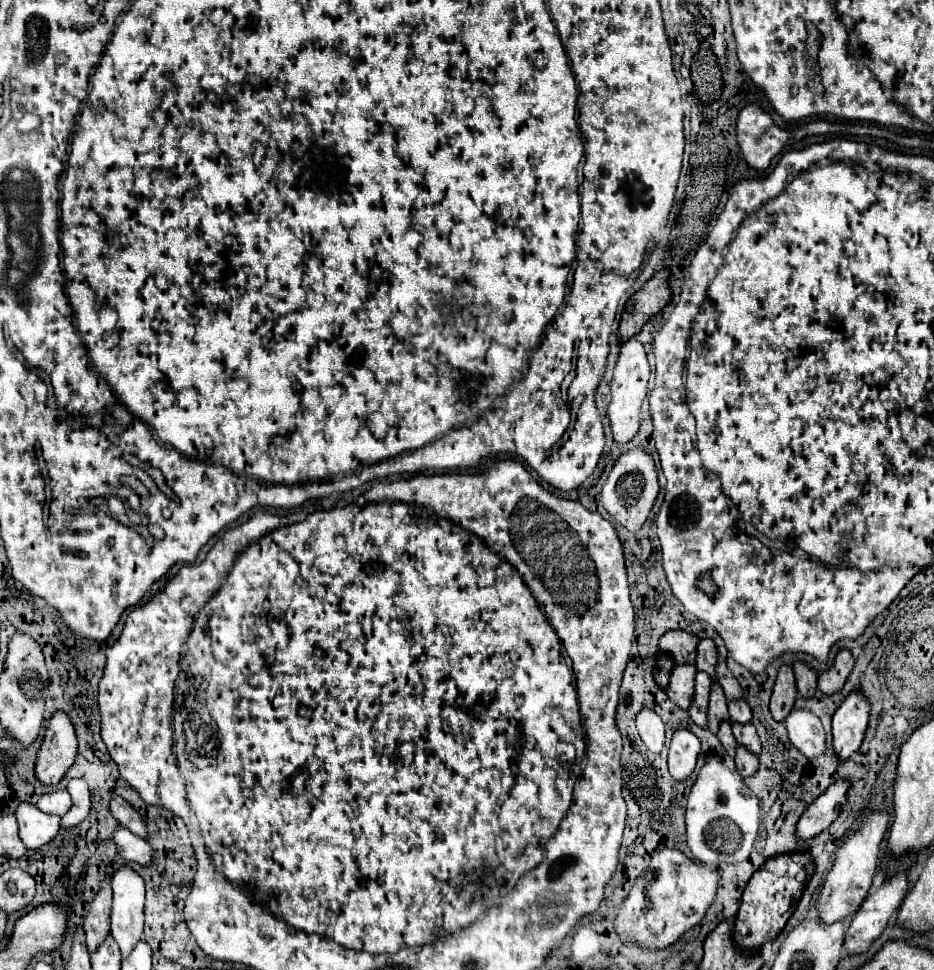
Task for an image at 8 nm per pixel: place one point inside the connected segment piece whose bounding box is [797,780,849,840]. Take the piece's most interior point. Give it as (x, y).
(826, 808)

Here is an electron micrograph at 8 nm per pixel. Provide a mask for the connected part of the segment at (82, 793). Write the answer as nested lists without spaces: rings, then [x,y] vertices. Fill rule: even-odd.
[[[69,780],[67,786],[71,798],[73,798],[73,806],[71,810],[61,818],[61,826],[63,828],[71,828],[77,826],[79,822],[83,822],[91,810],[91,792],[87,788],[85,780]]]

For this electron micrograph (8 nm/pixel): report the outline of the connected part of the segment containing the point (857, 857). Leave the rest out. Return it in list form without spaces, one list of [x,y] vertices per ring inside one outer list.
[[[873,812],[871,816],[867,816],[865,824],[839,846],[835,864],[829,870],[827,880],[825,880],[819,900],[817,900],[817,916],[823,920],[823,924],[833,924],[835,920],[845,920],[845,916],[851,916],[859,910],[863,898],[867,896],[867,892],[871,888],[873,874],[877,870],[879,848],[881,848],[883,836],[887,832],[887,824],[889,824],[889,816],[885,812]]]

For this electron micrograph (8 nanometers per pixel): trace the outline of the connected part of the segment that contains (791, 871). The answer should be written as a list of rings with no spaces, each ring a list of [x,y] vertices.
[[[795,852],[795,854],[781,854],[777,858],[767,860],[749,880],[743,902],[737,912],[733,938],[743,950],[757,950],[765,942],[779,936],[791,914],[795,912],[801,894],[809,882],[809,876],[813,876],[813,862],[809,860],[807,852]]]

